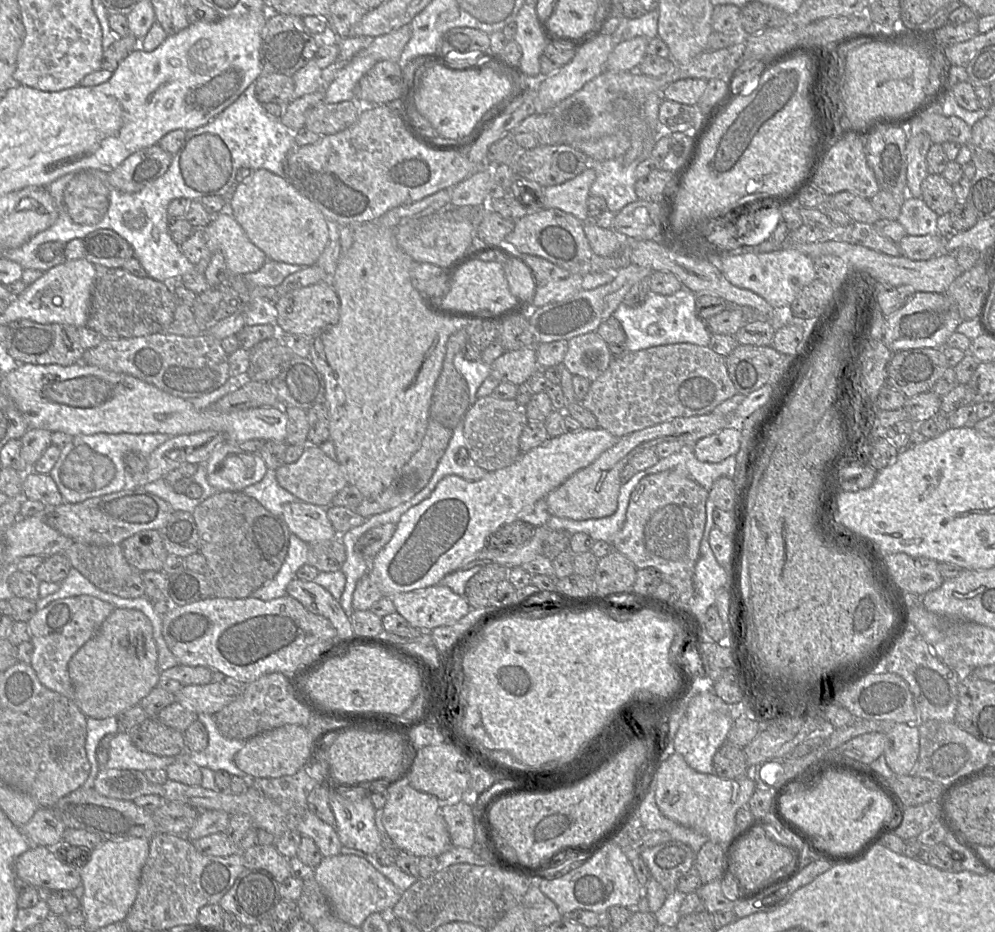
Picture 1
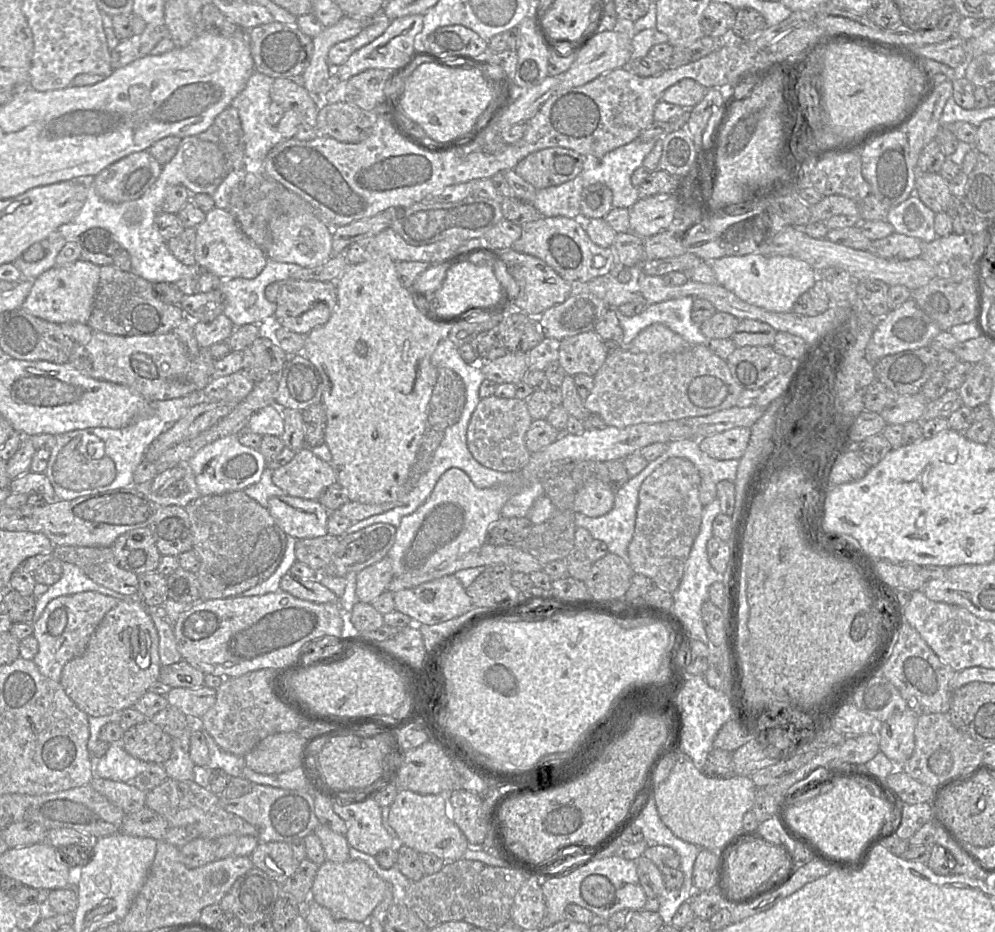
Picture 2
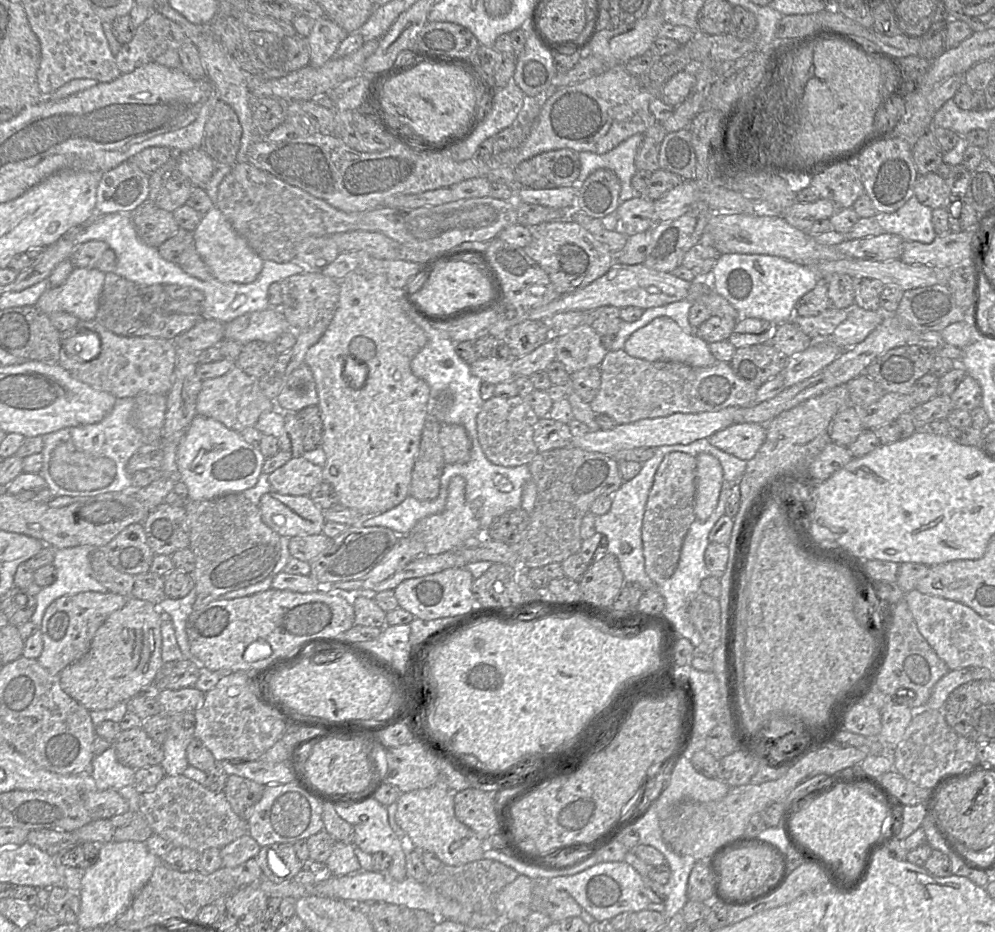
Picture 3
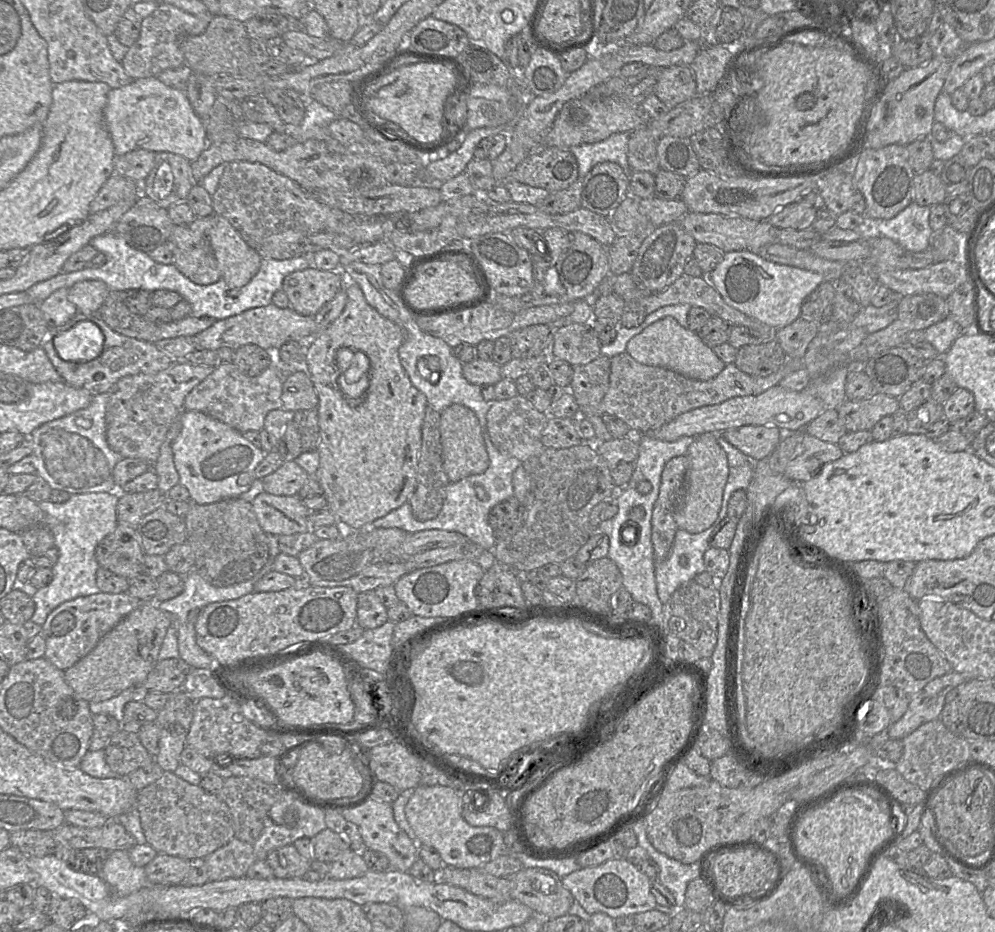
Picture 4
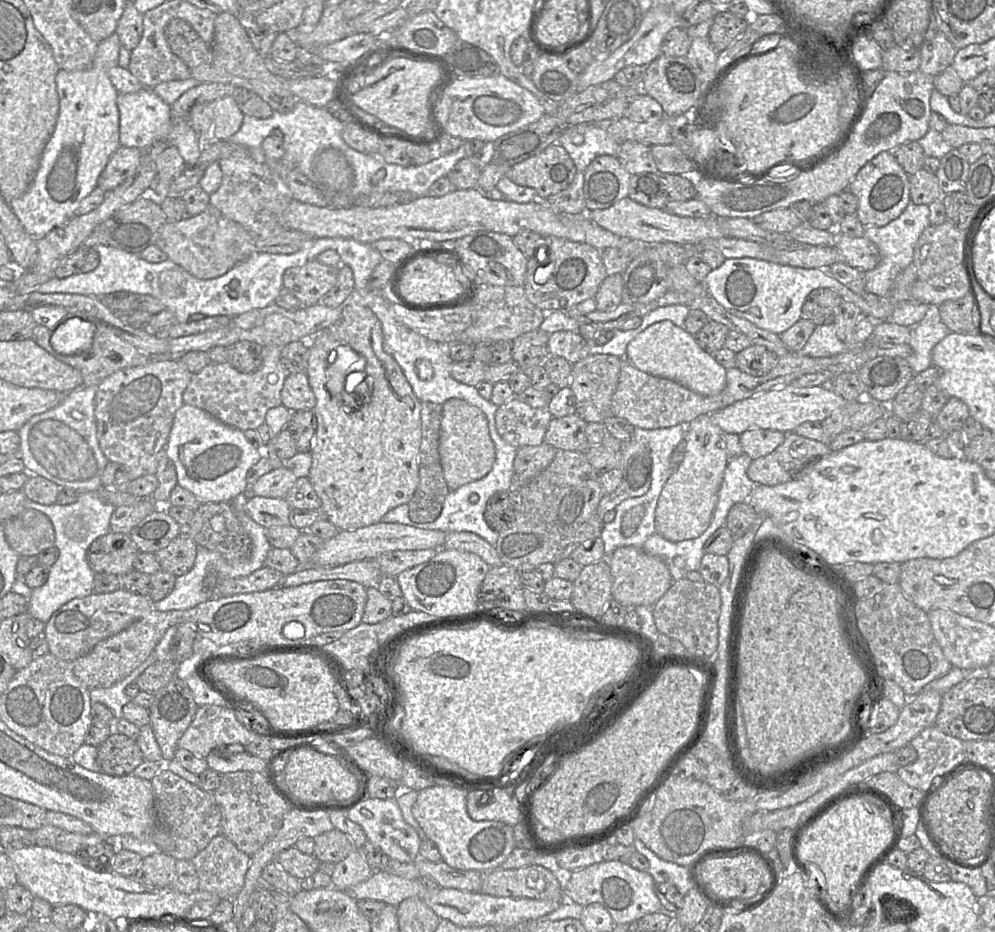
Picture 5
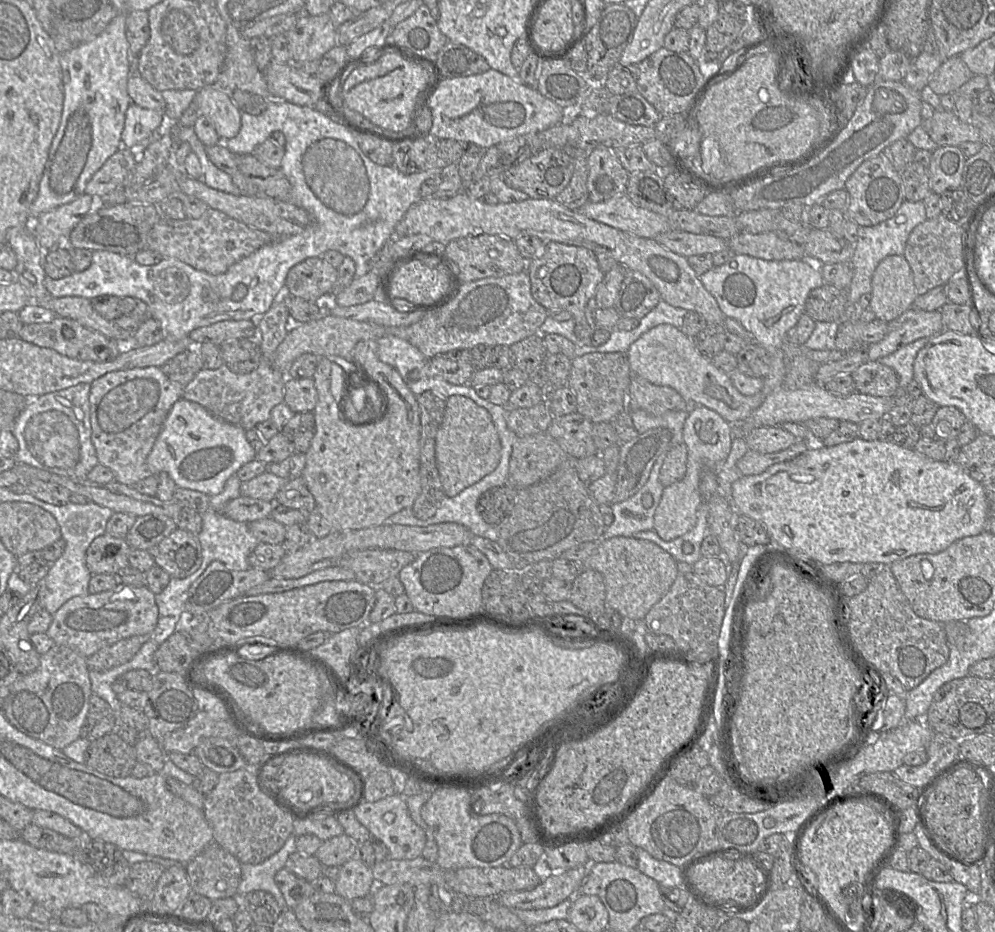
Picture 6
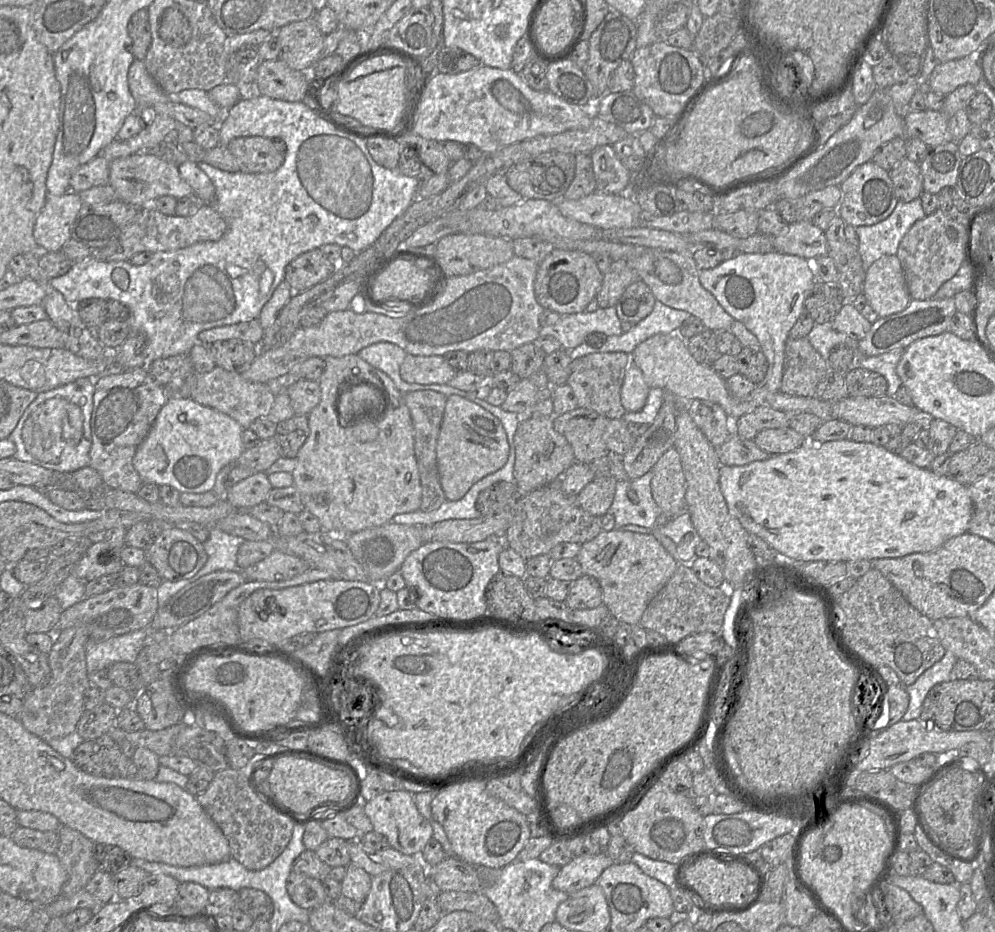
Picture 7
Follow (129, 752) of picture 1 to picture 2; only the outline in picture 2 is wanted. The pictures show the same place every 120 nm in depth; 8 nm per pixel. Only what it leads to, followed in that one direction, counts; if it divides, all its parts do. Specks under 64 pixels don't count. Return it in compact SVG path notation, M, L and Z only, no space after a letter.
M118 740L109 744L105 755L98 759L94 759L91 754L92 762L92 778L109 779L117 782L132 783L135 777L144 772L150 765L147 762L140 761L129 755L125 749L122 740Z

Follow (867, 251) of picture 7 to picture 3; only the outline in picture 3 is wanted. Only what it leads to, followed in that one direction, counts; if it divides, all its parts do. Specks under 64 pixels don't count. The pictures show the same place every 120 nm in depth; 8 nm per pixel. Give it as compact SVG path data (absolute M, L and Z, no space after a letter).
M912 196L902 207L892 213L874 216L885 233L900 236L904 241L931 243L936 238L932 226L932 209Z

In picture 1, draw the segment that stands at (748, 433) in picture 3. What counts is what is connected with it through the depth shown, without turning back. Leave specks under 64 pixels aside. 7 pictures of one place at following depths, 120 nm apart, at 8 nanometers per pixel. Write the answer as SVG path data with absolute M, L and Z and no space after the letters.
M736 423L698 440L693 446L695 457L701 462L720 463L735 456L740 448L741 431Z

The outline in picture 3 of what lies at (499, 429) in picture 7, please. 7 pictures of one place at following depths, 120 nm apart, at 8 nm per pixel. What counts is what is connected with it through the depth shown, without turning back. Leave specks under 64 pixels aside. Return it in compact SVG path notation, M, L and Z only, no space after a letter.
M441 424L439 442L446 464L463 464L470 459L471 442L463 426Z

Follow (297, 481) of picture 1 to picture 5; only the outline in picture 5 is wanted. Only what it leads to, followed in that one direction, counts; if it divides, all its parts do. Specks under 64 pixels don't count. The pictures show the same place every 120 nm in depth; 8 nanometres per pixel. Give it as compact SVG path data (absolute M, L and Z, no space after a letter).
M281 467L262 475L249 487L254 496L285 499L297 479L291 470Z

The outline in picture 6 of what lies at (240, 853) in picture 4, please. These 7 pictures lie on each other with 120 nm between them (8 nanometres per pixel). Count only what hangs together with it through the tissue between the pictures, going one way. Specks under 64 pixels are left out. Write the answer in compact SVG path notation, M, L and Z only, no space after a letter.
M212 842L184 865L192 892L212 902L237 897L241 863L219 844Z

